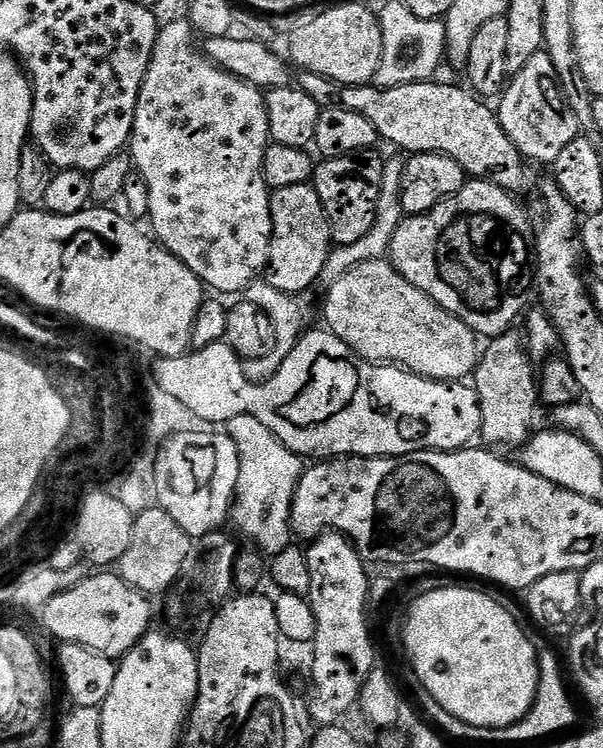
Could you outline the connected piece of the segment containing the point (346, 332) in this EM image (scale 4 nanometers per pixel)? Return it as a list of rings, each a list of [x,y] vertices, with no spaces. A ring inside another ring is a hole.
[[[387,259],[371,260],[358,264],[346,274],[331,281],[328,297],[324,300],[324,320],[327,331],[332,332],[346,346],[350,346],[363,360],[387,362],[393,366],[407,368],[415,376],[425,376],[427,380],[447,380],[464,382],[475,373],[478,363],[478,337],[454,314],[442,310],[422,290],[410,286],[402,274]]]

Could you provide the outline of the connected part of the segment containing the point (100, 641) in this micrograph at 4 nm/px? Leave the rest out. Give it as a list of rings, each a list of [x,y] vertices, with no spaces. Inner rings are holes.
[[[100,570],[95,574],[97,576],[85,575],[81,584],[58,594],[44,605],[42,609],[44,628],[50,635],[57,636],[57,641],[65,644],[81,644],[103,656],[122,658],[135,644],[139,644],[142,637],[149,631],[148,623],[152,620],[152,604],[148,600],[151,599],[137,588],[128,585],[115,571]]]

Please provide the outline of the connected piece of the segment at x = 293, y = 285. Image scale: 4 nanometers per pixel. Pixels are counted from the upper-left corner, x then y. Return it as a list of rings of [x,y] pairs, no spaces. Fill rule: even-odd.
[[[311,183],[298,186],[286,186],[275,189],[272,197],[272,241],[268,251],[268,266],[266,269],[266,282],[274,286],[274,290],[282,290],[293,294],[304,294],[308,287],[317,279],[323,277],[324,267],[328,253],[334,247],[332,239],[332,225],[328,223],[322,202],[318,198],[315,187]]]

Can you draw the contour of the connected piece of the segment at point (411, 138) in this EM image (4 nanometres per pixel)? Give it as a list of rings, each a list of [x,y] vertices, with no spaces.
[[[303,70],[297,71],[294,76],[295,83],[321,110],[331,108],[345,108],[354,110],[354,114],[362,114],[370,126],[374,126],[377,137],[396,148],[401,148],[404,154],[415,154],[417,152],[437,152],[443,156],[454,158],[458,166],[464,168],[465,173],[472,178],[490,178],[493,184],[504,188],[513,194],[530,194],[535,191],[538,183],[534,178],[533,165],[525,160],[524,155],[510,142],[506,130],[502,130],[500,117],[495,111],[487,108],[481,97],[473,94],[467,87],[455,88],[452,84],[436,84],[426,80],[418,80],[414,84],[399,84],[393,88],[378,88],[372,84],[350,84],[338,86],[334,81],[327,80],[325,76],[319,76],[313,72]]]

